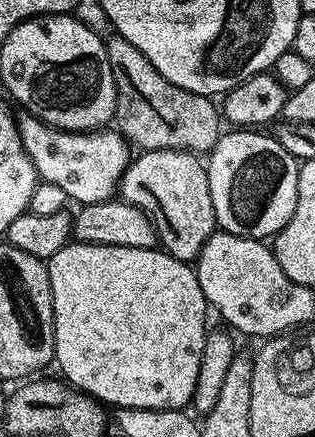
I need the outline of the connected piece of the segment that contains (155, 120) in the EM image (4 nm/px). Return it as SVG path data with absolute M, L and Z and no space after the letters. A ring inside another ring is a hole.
M115 34L107 37L110 70L116 83L115 127L133 149L178 150L193 154L207 154L220 141L222 116L209 97L194 94L174 86L126 38Z

